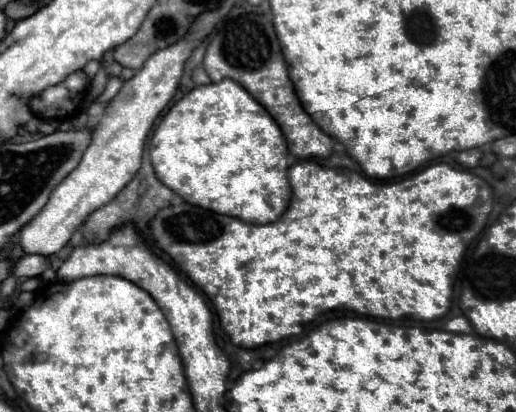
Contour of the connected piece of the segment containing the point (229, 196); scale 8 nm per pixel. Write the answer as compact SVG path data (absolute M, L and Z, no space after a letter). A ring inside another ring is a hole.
M226 78L222 82L216 82L216 84L206 84L206 86L198 86L194 90L190 90L182 100L178 100L170 110L168 114L160 120L160 124L156 126L154 134L152 134L152 140L150 140L150 160L152 160L152 166L154 166L154 172L158 176L158 180L172 188L174 192L180 192L178 196L182 196L186 202L194 204L194 206L200 206L200 208L206 208L206 210L212 210L216 214L226 214L226 216L234 216L238 220L244 220L248 224L270 224L274 220L278 220L282 216L282 212L286 210L288 206L288 200L290 200L290 184L286 180L286 174L288 174L288 162L286 162L286 156L288 156L288 148L286 148L286 140L278 128L278 124L274 122L274 118L234 80Z

